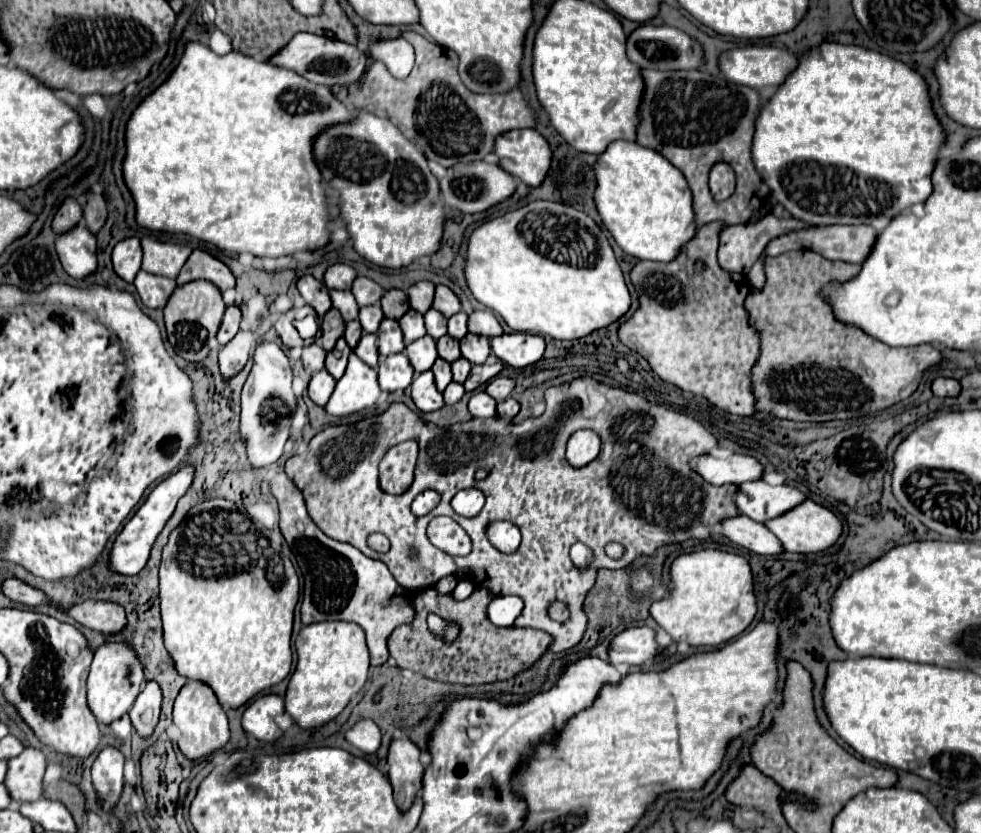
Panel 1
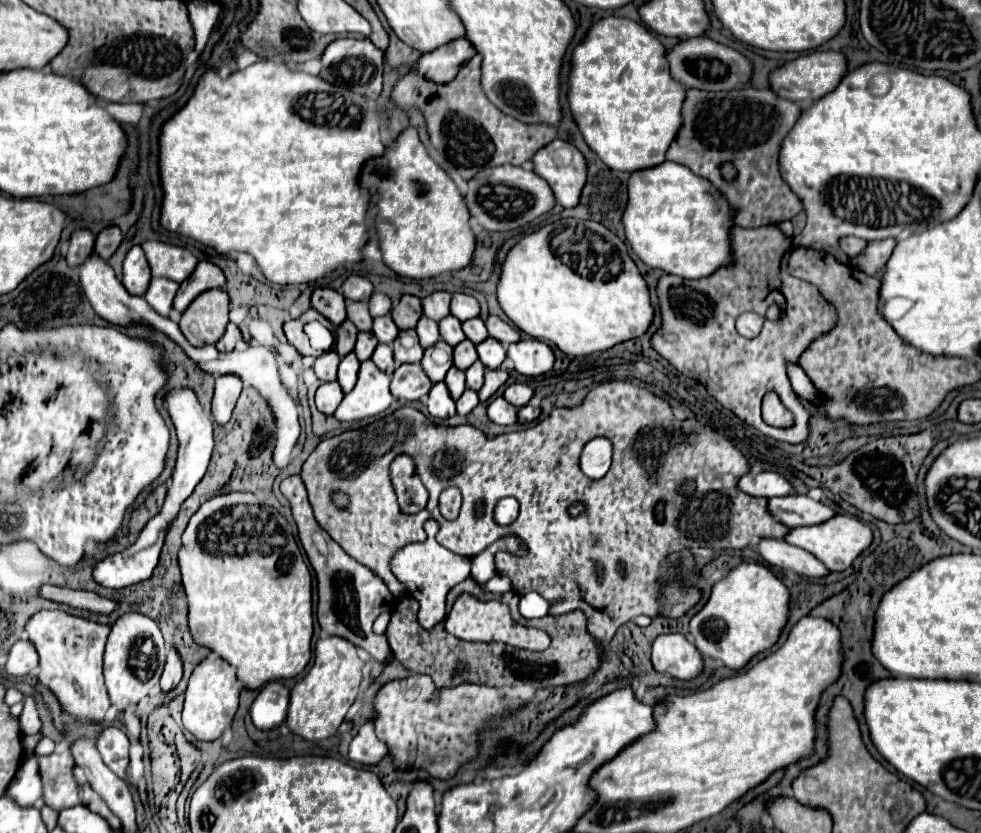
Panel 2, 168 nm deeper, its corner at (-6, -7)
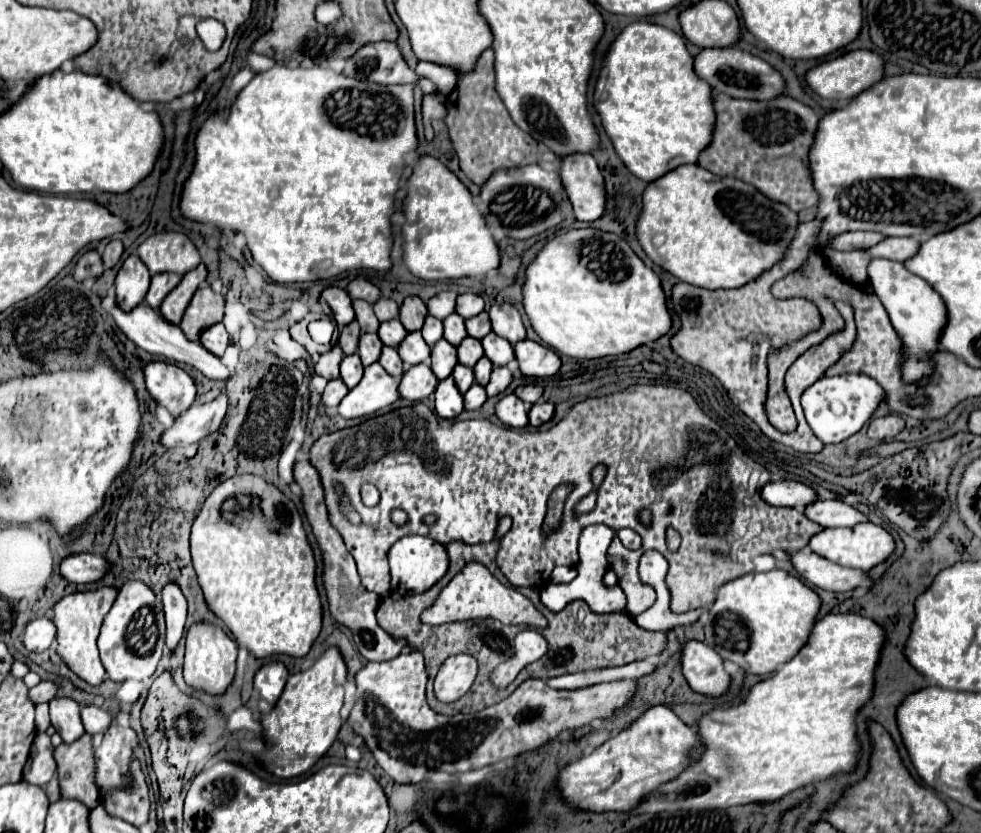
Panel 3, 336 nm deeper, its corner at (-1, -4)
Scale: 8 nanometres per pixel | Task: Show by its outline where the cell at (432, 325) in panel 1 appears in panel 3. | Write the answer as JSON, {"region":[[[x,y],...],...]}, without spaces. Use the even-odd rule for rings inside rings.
{"region":[[[452,313],[450,317],[444,319],[446,323],[446,333],[444,333],[444,339],[448,343],[452,343],[454,347],[458,347],[462,343],[462,339],[468,335],[466,333],[466,325],[464,325],[464,317],[460,317],[458,313]]]}

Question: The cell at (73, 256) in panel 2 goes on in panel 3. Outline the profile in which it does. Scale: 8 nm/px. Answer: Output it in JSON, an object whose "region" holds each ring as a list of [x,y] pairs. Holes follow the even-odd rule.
{"region":[[[88,251],[88,253],[84,253],[84,255],[78,259],[76,269],[74,269],[74,279],[76,279],[78,283],[82,283],[82,281],[88,279],[88,277],[94,277],[94,279],[102,277],[102,273],[104,273],[102,257],[100,257],[96,251]]]}

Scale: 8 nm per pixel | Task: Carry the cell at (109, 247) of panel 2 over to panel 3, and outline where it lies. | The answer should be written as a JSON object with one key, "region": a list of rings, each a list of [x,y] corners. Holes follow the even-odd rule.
{"region":[[[110,241],[110,243],[106,245],[106,249],[104,249],[104,255],[102,255],[104,267],[106,267],[106,269],[112,269],[112,267],[120,261],[122,253],[124,253],[122,243],[120,243],[120,241]]]}

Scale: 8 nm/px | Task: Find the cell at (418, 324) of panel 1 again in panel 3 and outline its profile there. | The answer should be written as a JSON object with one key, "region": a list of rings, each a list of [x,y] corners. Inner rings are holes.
{"region":[[[426,317],[426,323],[422,327],[422,337],[424,337],[424,341],[430,347],[434,347],[444,337],[444,325],[442,325],[442,321],[436,319],[436,317]]]}

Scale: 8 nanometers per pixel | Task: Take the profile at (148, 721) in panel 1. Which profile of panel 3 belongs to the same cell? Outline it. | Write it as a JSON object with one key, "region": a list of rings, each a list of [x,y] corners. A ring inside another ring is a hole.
{"region":[[[168,581],[164,585],[162,601],[166,613],[166,647],[172,651],[178,645],[186,625],[186,597],[176,581]]]}

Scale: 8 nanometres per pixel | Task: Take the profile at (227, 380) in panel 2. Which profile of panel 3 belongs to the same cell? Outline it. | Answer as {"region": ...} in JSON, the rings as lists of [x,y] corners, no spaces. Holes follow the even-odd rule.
{"region":[[[224,393],[210,403],[192,405],[186,413],[182,413],[180,417],[174,419],[172,427],[168,427],[162,433],[160,445],[166,449],[172,449],[178,443],[186,443],[186,445],[196,443],[202,437],[214,433],[214,429],[218,429],[224,413],[226,413],[226,395]]]}

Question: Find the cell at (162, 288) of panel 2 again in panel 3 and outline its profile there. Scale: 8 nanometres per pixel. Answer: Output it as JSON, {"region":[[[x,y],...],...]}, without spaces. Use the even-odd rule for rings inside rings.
{"region":[[[160,273],[160,275],[154,275],[152,277],[152,283],[150,283],[150,291],[146,295],[146,303],[152,309],[158,309],[160,303],[164,301],[164,297],[178,285],[178,281],[180,281],[180,275],[176,275],[176,273]]]}

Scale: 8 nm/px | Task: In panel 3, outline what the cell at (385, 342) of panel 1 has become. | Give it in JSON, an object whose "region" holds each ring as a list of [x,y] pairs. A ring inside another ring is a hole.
{"region":[[[408,333],[402,345],[398,347],[398,353],[406,365],[426,363],[430,359],[430,347],[426,345],[420,333]]]}

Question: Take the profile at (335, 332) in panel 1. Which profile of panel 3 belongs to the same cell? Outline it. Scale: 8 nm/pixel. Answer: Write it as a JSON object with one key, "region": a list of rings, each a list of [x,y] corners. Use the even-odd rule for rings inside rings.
{"region":[[[352,321],[350,325],[346,325],[340,331],[340,347],[344,351],[344,355],[354,355],[358,351],[358,339],[360,339],[360,325],[356,321]]]}

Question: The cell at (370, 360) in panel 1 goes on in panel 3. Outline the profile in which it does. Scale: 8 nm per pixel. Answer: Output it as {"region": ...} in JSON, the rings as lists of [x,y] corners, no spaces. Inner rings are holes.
{"region":[[[384,347],[384,349],[382,349],[382,357],[380,357],[378,363],[380,363],[392,377],[396,377],[396,379],[400,379],[400,377],[404,375],[402,359],[400,359],[398,351],[392,349],[392,347]]]}

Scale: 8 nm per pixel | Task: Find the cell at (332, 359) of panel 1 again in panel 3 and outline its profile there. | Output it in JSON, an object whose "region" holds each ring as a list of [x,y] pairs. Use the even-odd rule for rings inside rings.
{"region":[[[356,353],[344,357],[344,361],[342,361],[342,365],[340,365],[340,379],[342,379],[350,389],[360,383],[362,375],[364,375],[364,365],[362,365],[360,357],[358,357]]]}

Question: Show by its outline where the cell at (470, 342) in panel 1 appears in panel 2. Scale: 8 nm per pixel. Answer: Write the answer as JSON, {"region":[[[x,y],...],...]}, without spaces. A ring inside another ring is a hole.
{"region":[[[485,338],[481,344],[475,346],[479,360],[487,366],[487,368],[499,368],[505,360],[505,348],[499,340],[495,338]]]}

